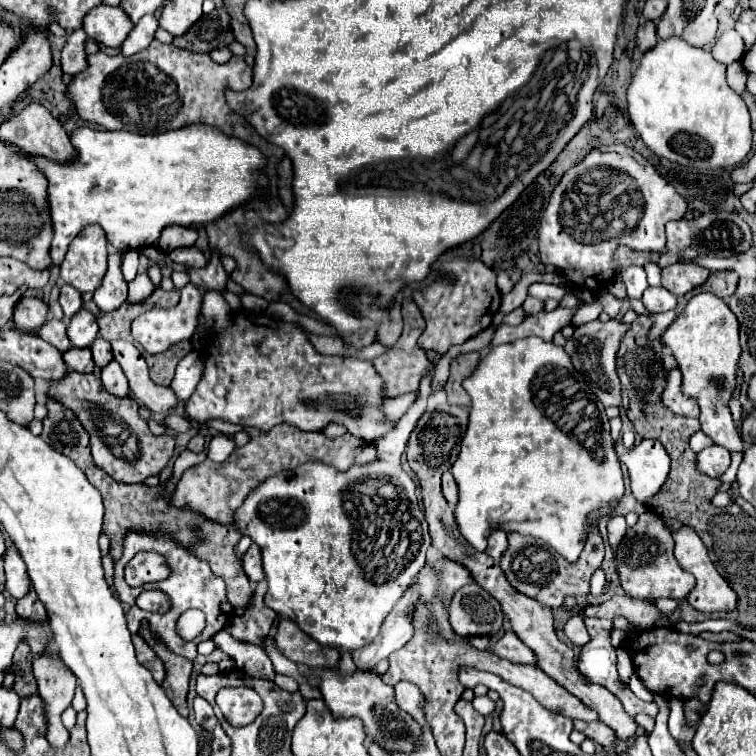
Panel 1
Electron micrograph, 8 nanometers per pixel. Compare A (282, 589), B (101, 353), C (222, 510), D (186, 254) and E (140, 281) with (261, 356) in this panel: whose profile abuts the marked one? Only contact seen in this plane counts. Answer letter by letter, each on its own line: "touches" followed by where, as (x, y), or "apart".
A: touches (383, 434)
B: apart
C: touches (281, 424)
D: apart
E: apart

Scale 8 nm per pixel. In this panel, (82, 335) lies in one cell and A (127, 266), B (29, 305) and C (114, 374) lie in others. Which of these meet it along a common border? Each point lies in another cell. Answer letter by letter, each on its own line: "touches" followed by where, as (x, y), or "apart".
A: apart
B: apart
C: apart

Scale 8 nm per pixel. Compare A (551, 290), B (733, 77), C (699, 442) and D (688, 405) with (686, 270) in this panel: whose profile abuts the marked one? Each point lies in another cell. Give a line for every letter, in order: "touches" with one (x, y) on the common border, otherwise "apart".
A: apart
B: apart
C: apart
D: apart

